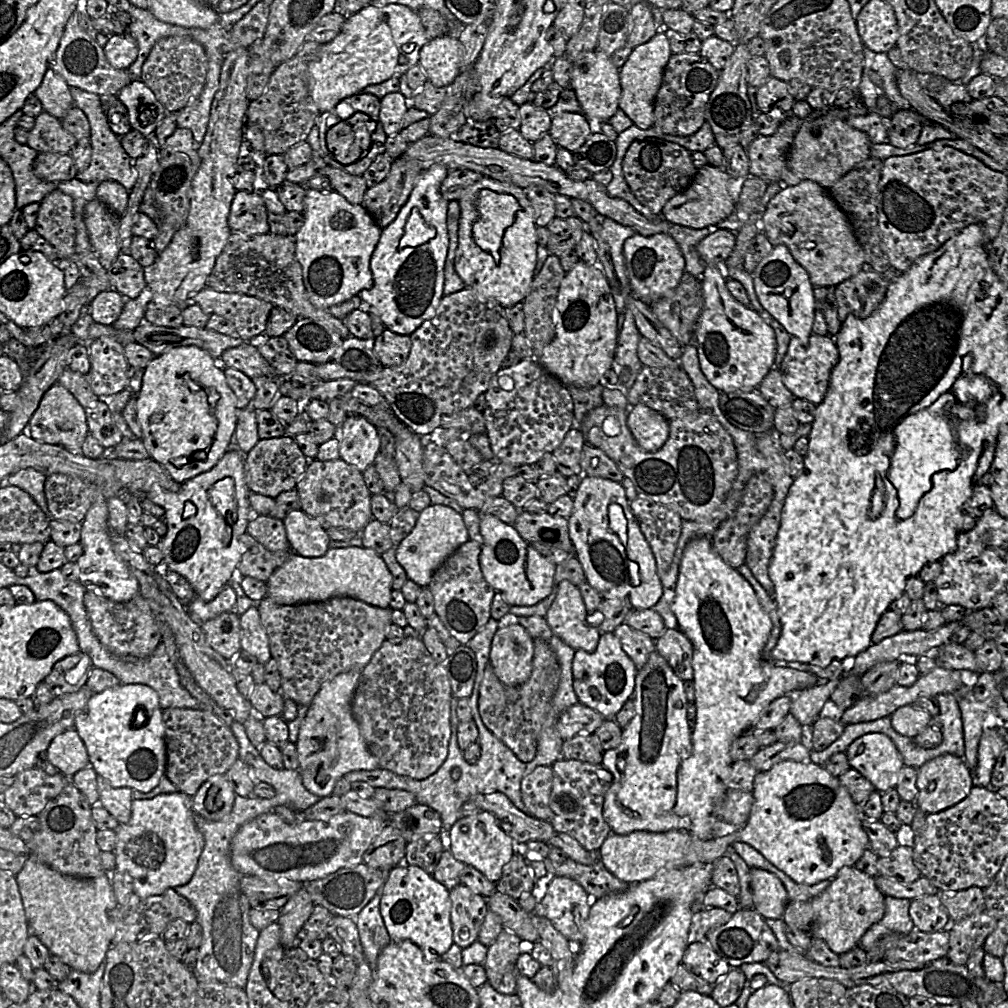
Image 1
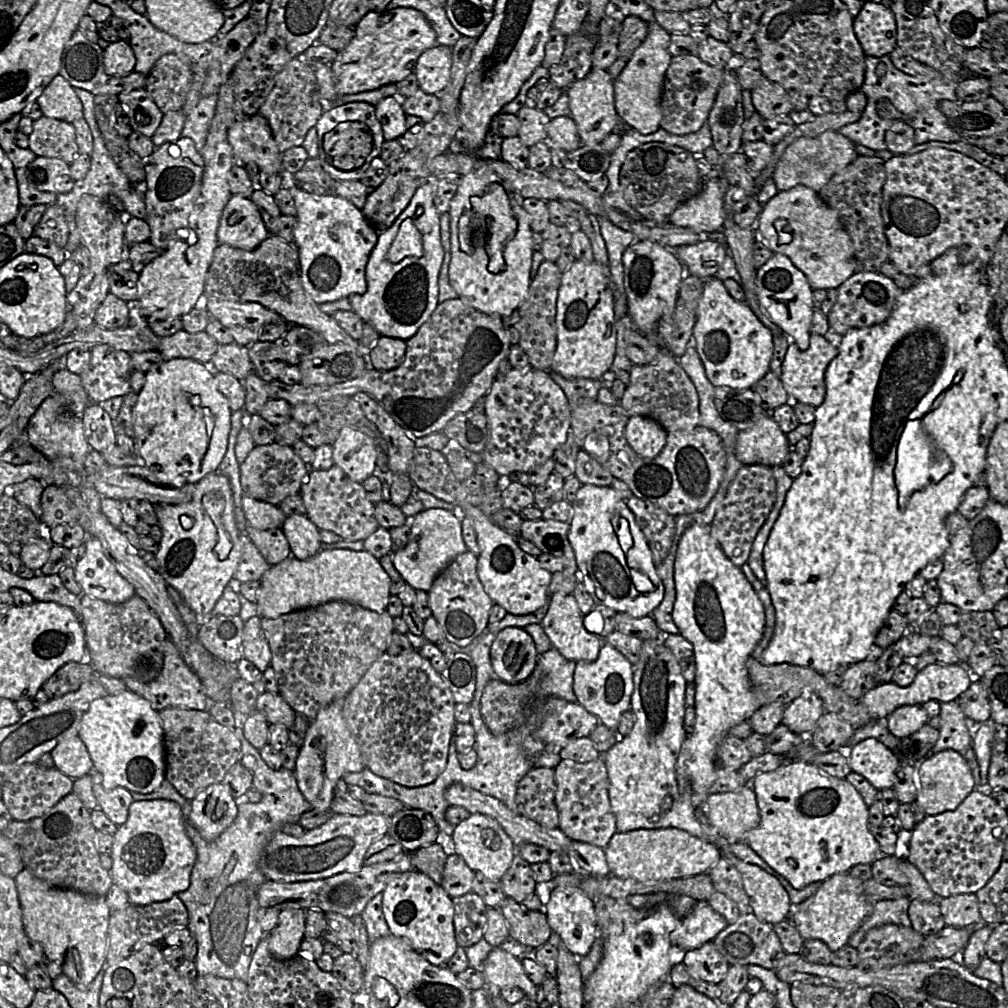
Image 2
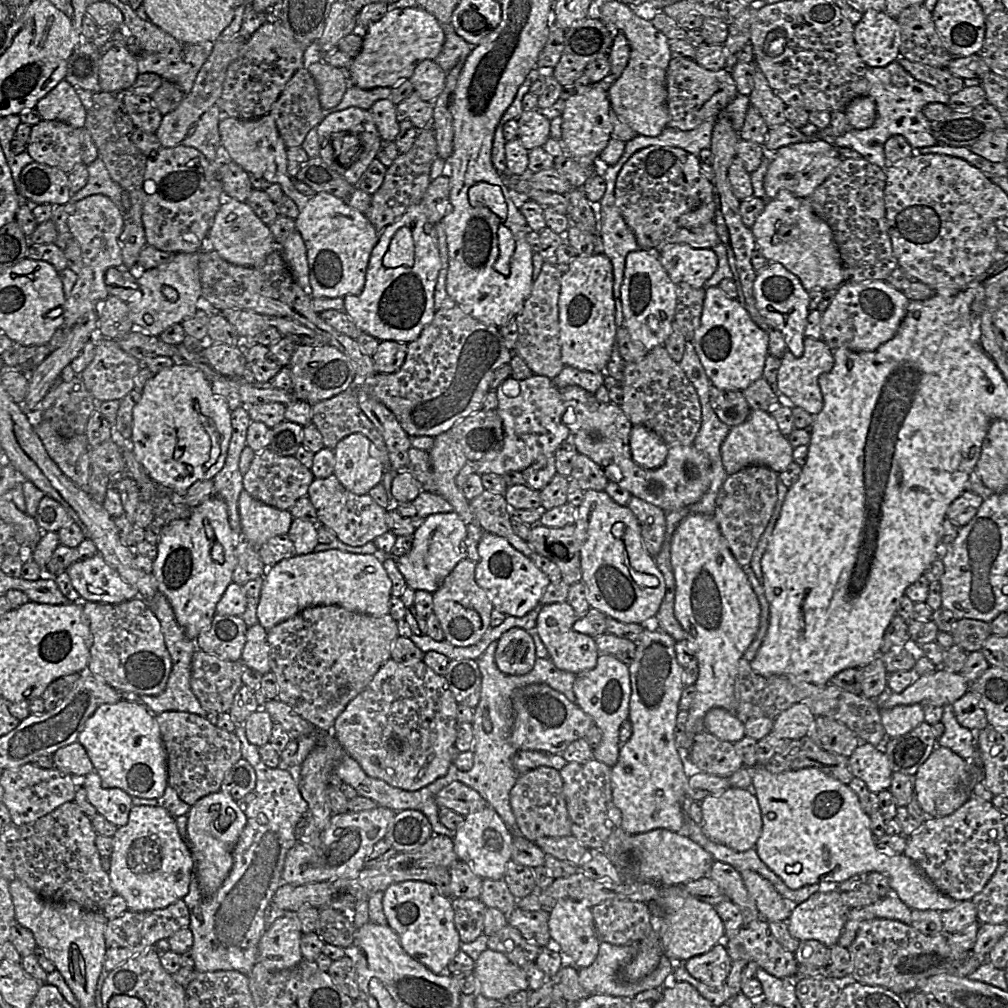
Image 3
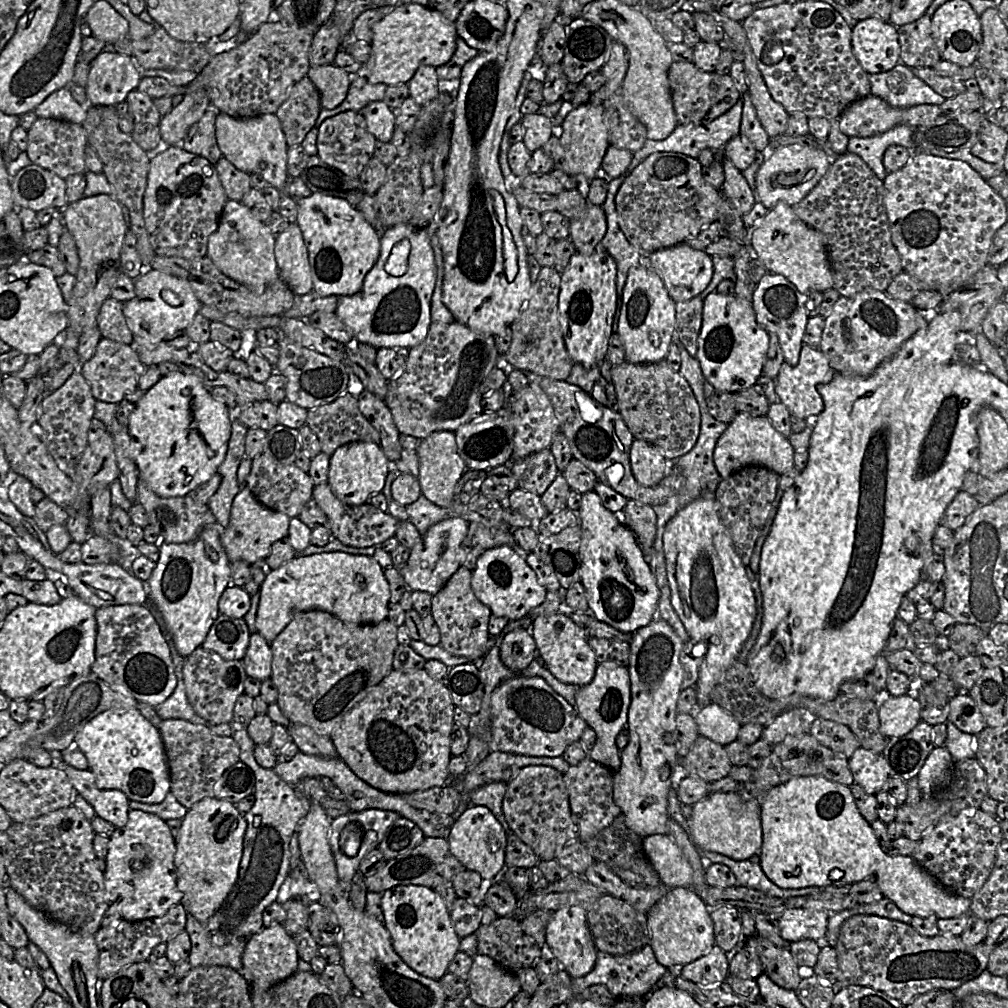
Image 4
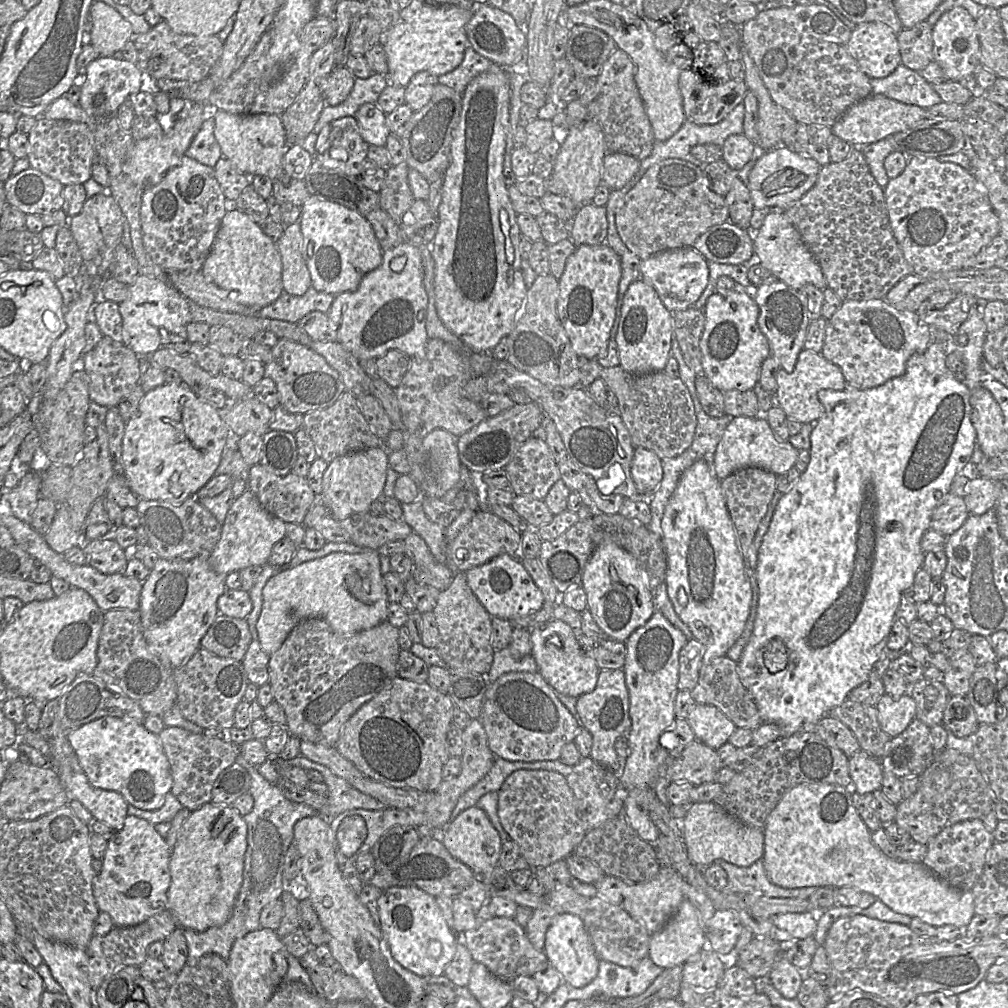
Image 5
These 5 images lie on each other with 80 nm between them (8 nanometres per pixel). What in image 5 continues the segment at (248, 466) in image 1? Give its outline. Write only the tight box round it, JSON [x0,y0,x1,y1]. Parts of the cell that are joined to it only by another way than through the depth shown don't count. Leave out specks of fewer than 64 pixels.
[248,463,315,524]

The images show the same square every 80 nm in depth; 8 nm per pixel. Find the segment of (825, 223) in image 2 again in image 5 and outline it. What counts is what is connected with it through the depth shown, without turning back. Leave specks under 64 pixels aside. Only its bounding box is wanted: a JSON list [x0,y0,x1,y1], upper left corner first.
[753,210,827,290]

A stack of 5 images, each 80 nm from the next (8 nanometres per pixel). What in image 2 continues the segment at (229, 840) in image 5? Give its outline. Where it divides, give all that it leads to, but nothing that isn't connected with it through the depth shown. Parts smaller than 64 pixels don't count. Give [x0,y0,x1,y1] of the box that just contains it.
[190,783,237,840]

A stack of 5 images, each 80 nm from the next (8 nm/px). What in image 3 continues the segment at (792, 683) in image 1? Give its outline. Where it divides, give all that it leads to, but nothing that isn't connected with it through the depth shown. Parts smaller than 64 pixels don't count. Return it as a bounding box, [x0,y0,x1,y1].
[671,513,760,738]

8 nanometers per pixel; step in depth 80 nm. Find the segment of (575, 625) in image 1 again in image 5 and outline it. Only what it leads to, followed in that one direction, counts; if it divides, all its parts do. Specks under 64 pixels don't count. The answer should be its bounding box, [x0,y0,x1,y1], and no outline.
[531,619,599,697]

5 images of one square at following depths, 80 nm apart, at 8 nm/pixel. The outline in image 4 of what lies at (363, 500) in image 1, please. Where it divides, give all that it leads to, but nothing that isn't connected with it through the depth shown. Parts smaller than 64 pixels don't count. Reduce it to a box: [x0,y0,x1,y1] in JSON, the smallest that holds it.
[312,482,400,548]

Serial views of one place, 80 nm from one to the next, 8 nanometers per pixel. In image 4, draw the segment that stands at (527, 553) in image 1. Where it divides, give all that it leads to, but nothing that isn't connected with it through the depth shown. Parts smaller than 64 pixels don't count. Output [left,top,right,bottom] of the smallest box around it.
[417,430,548,621]

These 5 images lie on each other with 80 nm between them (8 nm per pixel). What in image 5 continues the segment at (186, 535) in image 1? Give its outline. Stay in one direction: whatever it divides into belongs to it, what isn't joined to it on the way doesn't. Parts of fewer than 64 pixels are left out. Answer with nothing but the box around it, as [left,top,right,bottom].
[139,557,228,669]

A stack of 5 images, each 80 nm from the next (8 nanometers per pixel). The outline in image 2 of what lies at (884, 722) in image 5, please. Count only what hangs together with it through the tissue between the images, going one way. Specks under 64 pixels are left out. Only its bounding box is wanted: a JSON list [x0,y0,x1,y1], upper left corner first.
[886,705,928,738]

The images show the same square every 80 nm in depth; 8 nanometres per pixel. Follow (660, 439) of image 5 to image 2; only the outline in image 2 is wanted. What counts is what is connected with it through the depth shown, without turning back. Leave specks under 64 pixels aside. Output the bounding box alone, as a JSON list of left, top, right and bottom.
[620,347,699,432]

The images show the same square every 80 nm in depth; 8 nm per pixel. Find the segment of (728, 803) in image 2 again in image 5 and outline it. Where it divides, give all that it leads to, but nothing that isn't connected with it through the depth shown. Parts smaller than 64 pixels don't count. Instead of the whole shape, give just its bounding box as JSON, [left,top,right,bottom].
[682,801,764,869]

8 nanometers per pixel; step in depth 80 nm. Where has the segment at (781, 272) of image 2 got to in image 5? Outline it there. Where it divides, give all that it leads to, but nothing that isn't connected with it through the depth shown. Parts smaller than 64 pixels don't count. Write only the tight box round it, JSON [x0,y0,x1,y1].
[751,280,810,373]

